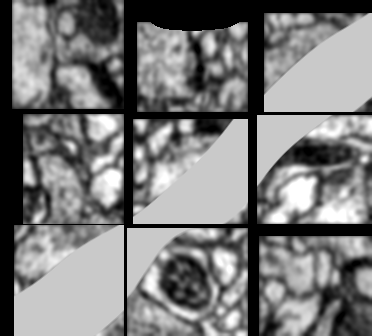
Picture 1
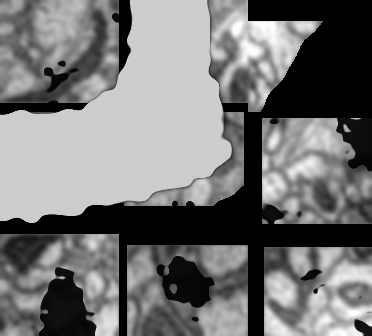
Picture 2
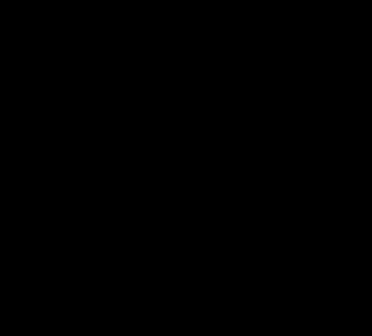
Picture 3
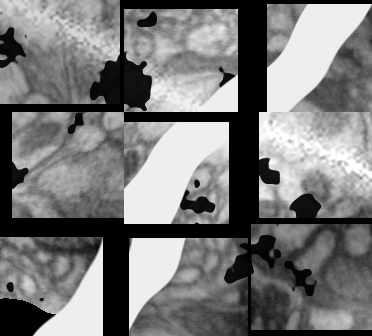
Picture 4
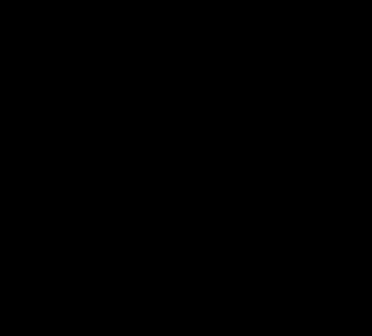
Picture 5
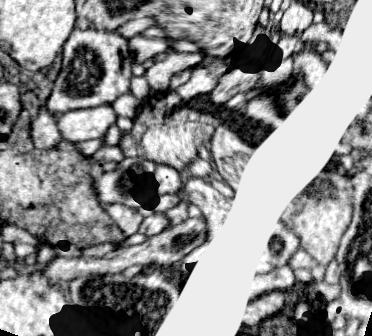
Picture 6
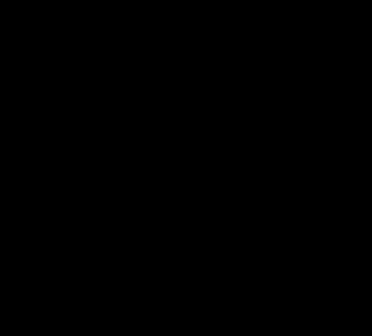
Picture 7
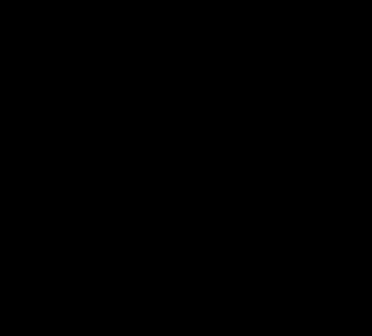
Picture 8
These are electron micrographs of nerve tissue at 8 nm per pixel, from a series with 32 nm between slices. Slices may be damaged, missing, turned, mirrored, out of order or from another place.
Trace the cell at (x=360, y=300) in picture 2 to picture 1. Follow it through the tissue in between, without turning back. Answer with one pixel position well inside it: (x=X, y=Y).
(x=299, y=275)

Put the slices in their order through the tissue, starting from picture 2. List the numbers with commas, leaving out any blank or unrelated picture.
2, 4, 6, 1

